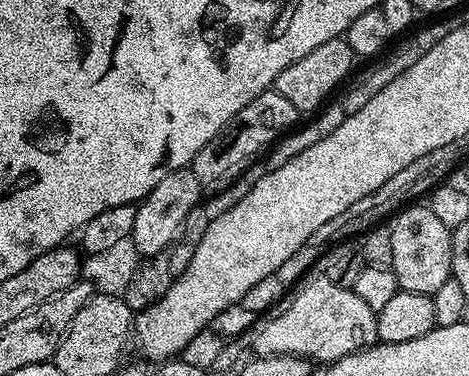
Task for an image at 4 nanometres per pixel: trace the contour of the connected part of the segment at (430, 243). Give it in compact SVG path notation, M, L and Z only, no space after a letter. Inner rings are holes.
M412 203L399 210L390 226L393 255L391 269L397 277L399 288L412 291L413 294L433 296L446 281L451 280L453 274L451 267L452 231L445 227L444 223L424 203Z

